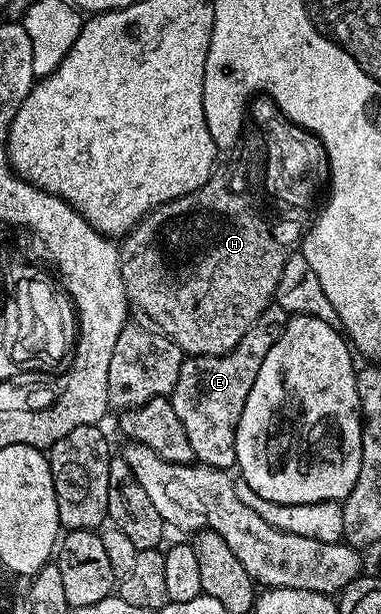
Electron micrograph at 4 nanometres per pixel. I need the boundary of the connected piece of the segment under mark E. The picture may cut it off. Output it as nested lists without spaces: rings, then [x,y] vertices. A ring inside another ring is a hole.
[[[274,305],[267,307],[261,317],[241,337],[239,344],[227,355],[192,355],[184,358],[181,373],[177,373],[177,385],[169,396],[173,409],[177,409],[177,417],[181,417],[181,425],[189,437],[189,445],[193,445],[193,453],[198,462],[206,467],[216,467],[230,472],[236,466],[235,436],[237,425],[241,421],[241,413],[245,409],[245,401],[249,397],[249,389],[253,389],[253,381],[257,381],[257,373],[269,354],[269,349],[277,345],[281,333],[285,329],[289,316],[285,309]]]

